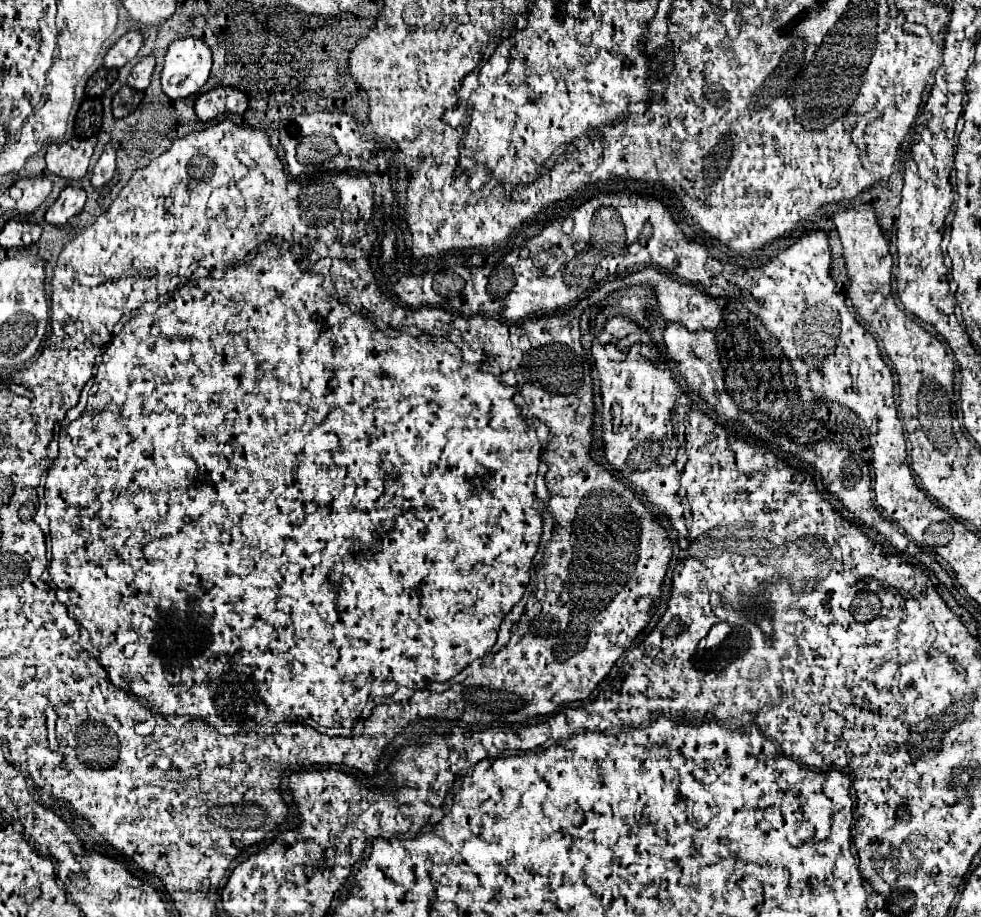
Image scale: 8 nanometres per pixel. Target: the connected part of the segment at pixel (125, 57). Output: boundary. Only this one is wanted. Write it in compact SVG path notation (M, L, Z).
M127 32L121 36L105 54L103 64L105 68L121 68L125 66L141 48L141 34L139 32Z

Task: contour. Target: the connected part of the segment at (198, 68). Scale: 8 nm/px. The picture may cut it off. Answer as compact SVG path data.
M201 38L175 40L165 52L161 72L163 92L177 100L201 90L211 70L211 50Z

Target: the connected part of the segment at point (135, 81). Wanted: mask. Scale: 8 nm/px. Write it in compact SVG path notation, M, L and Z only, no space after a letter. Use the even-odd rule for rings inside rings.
M153 56L141 58L141 60L133 66L133 70L131 70L129 78L127 78L127 84L133 86L133 88L137 88L137 90L145 90L145 88L149 86L149 82L151 82L153 66L155 66L155 58L153 58Z

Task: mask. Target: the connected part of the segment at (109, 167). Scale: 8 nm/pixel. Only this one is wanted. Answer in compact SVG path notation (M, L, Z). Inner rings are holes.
M107 146L91 172L91 184L95 188L103 188L113 178L113 174L115 174L115 150Z

